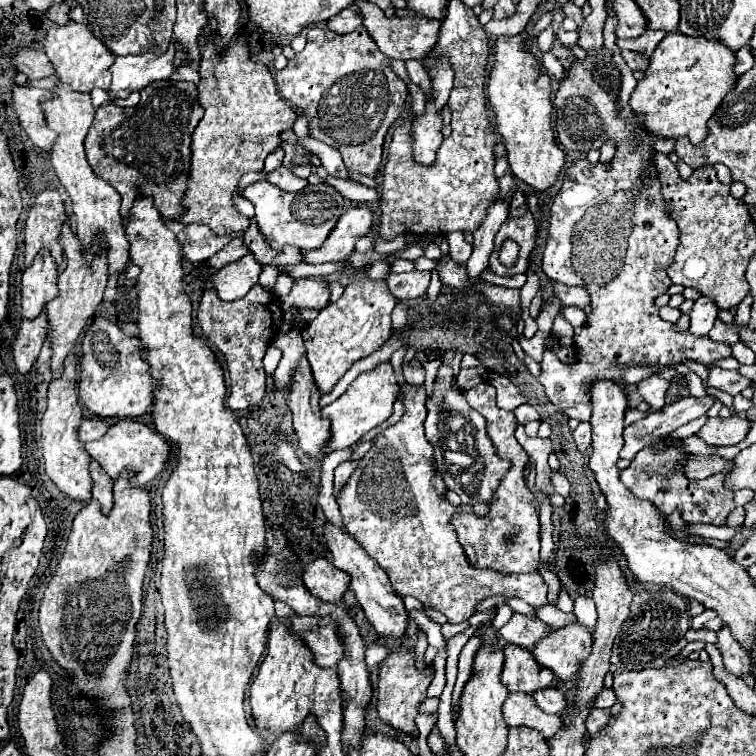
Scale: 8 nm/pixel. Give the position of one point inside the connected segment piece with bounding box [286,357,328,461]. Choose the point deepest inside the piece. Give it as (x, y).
(302, 399)

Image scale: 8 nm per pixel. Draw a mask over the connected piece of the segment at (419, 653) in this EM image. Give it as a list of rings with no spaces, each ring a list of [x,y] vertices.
[[[425,633],[417,634],[417,642],[415,644],[416,663],[424,665],[424,653],[428,647],[428,641]]]

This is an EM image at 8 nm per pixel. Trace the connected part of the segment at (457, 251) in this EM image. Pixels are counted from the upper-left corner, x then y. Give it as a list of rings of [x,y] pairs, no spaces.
[[[455,231],[445,235],[445,239],[449,244],[449,254],[456,263],[466,265],[472,253],[472,245],[464,239],[464,234]]]

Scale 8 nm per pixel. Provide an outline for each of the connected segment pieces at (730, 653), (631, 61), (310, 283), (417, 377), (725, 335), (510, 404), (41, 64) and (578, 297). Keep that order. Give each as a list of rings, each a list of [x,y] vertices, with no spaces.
[[[724,625],[718,631],[718,649],[722,653],[722,661],[728,673],[740,677],[742,673],[752,673],[752,663],[750,663],[750,655],[748,651],[732,637],[732,633],[728,631],[728,625]]]
[[[622,51],[622,57],[624,57],[624,61],[626,61],[626,65],[628,65],[630,69],[646,71],[648,65],[650,65],[650,59],[644,57],[644,55],[638,53],[638,51]]]
[[[312,277],[298,279],[286,297],[280,297],[282,305],[302,305],[320,311],[330,301],[330,289],[326,281],[316,281]]]
[[[408,363],[404,365],[404,377],[406,377],[406,381],[408,381],[408,383],[416,383],[416,385],[420,385],[420,383],[424,383],[424,375],[426,375],[426,371],[424,371],[424,369],[410,367]]]
[[[714,323],[712,331],[708,333],[708,337],[712,341],[718,341],[718,343],[726,343],[726,345],[734,345],[738,339],[736,339],[736,329],[734,327],[724,327],[722,323]]]
[[[492,373],[490,379],[488,379],[496,391],[498,391],[498,407],[504,409],[504,411],[514,411],[516,407],[524,405],[526,403],[526,397],[520,393],[520,389],[504,375],[498,375],[498,373]]]
[[[16,47],[10,59],[10,65],[16,71],[24,73],[28,79],[44,79],[54,75],[52,63],[48,63],[48,57],[44,55],[44,51],[34,51],[28,47]]]
[[[552,283],[552,291],[554,291],[554,297],[562,303],[562,307],[576,305],[582,309],[584,305],[590,303],[588,293],[582,287],[564,287],[560,283]]]

